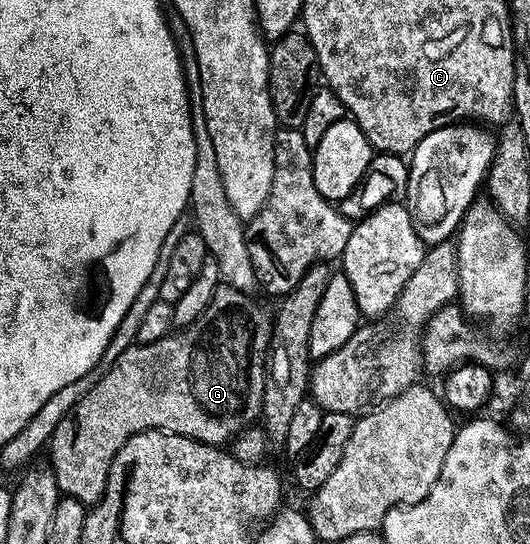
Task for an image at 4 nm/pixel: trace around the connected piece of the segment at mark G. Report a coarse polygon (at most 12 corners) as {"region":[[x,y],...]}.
{"region":[[220,283],[117,356],[49,442],[94,506],[121,447],[223,447],[263,412],[273,317]]}

